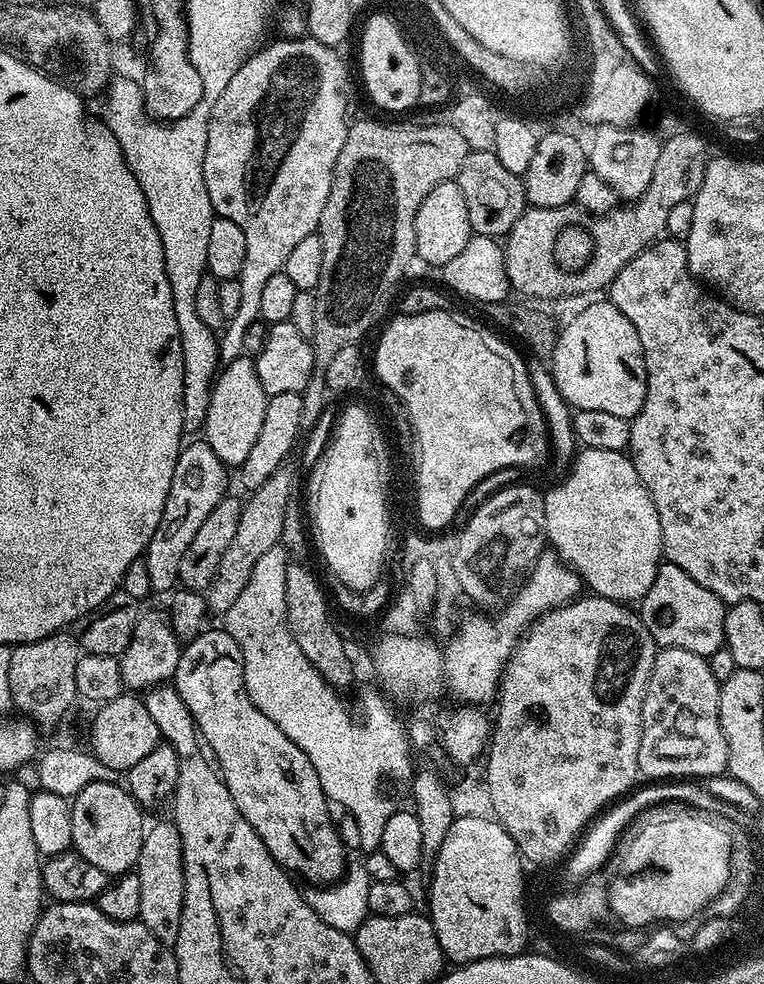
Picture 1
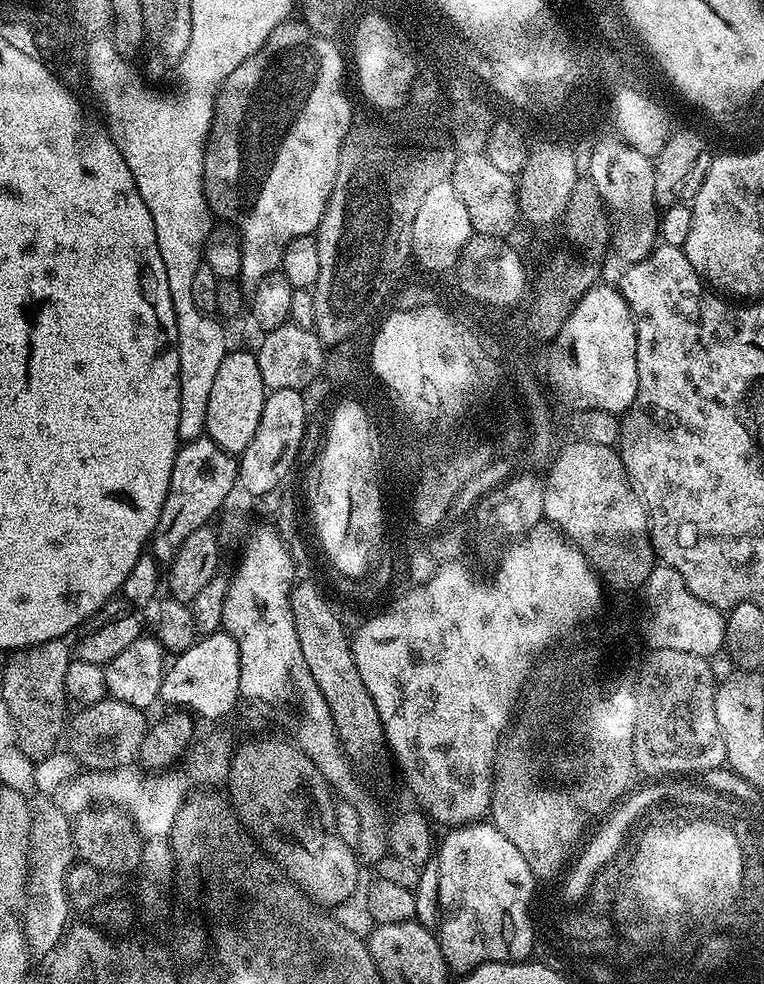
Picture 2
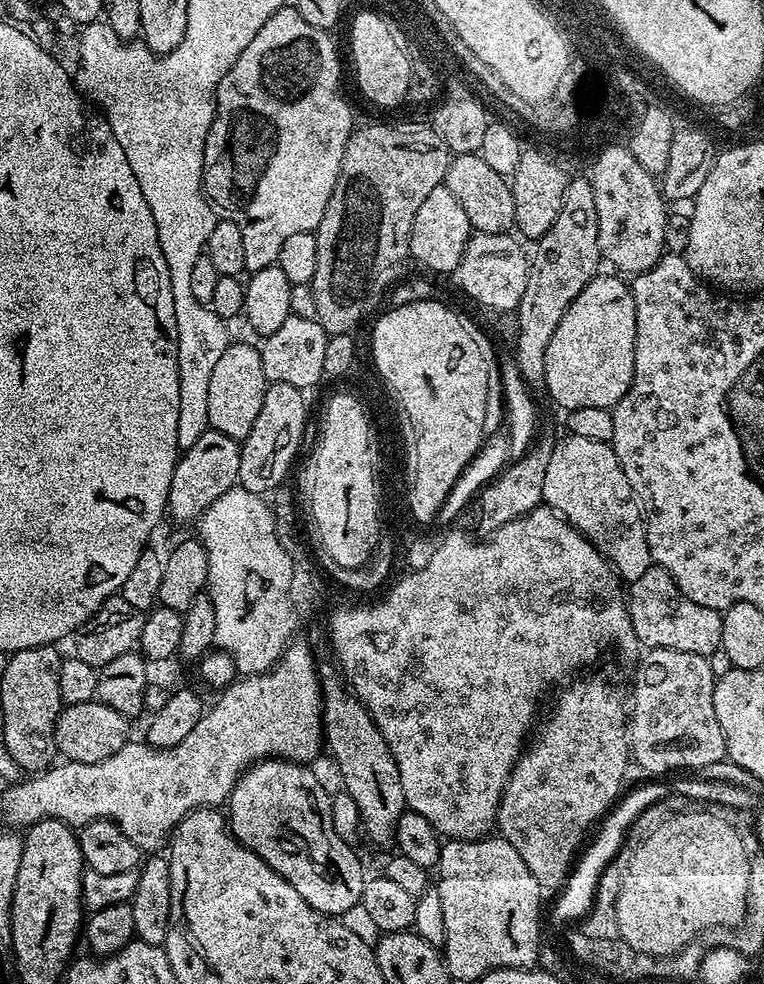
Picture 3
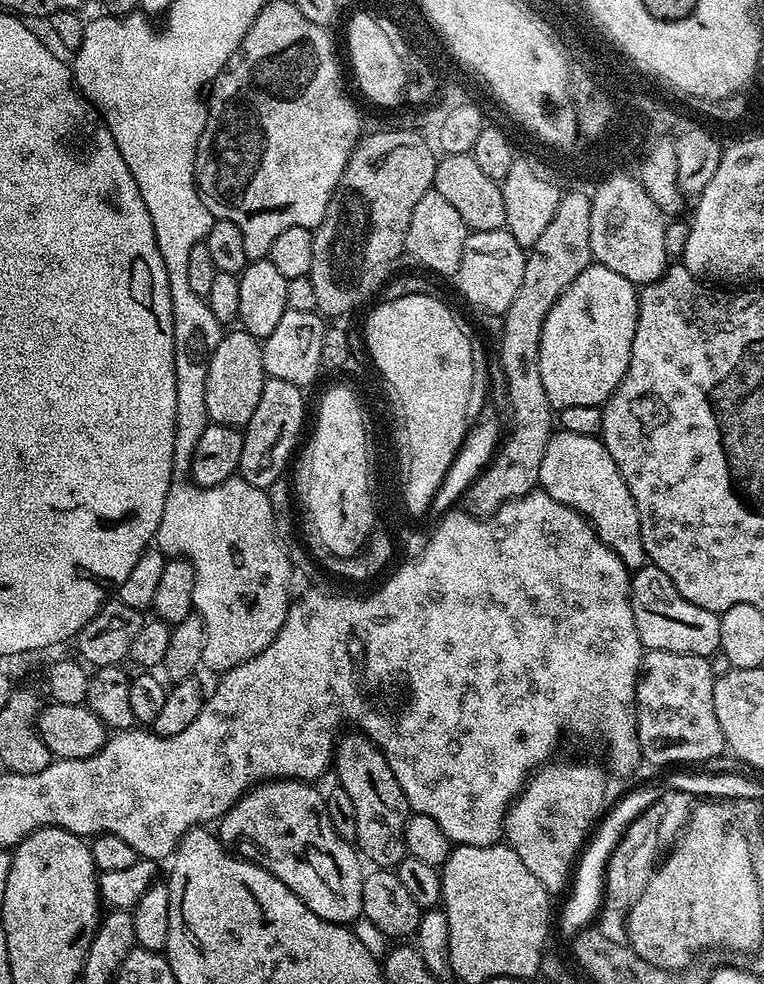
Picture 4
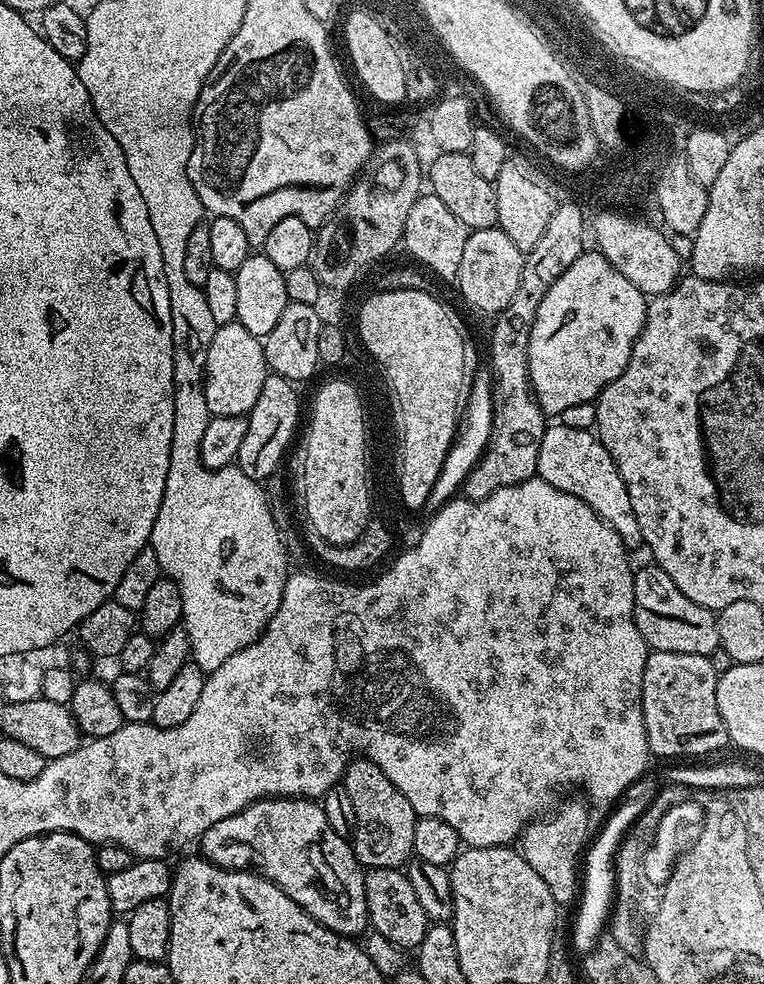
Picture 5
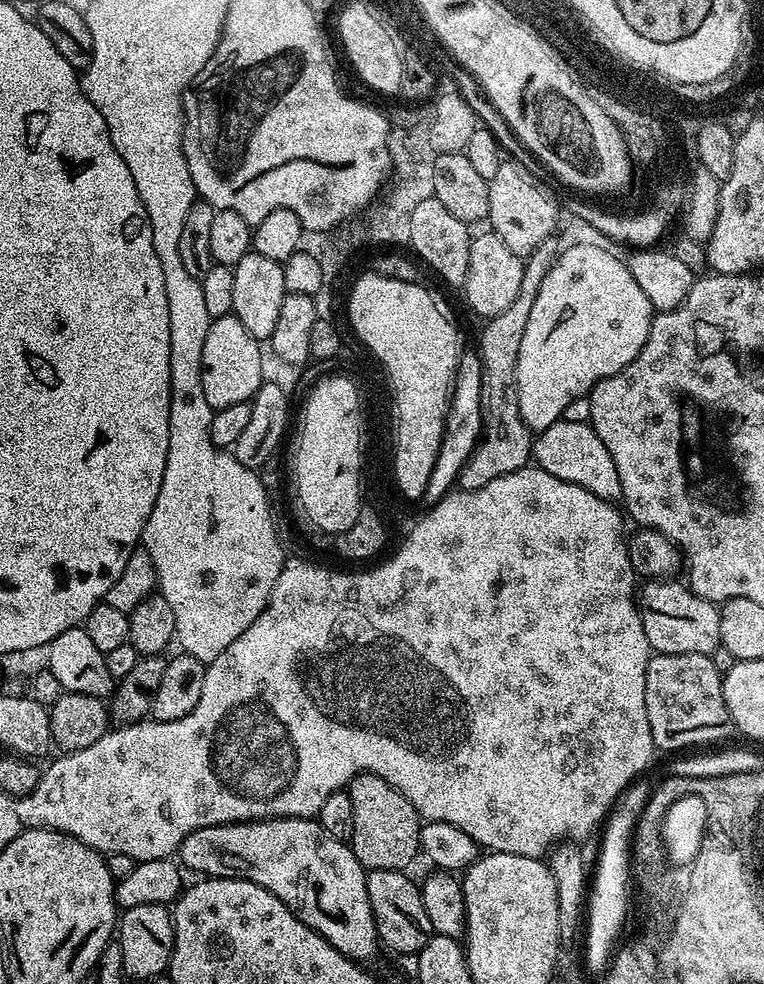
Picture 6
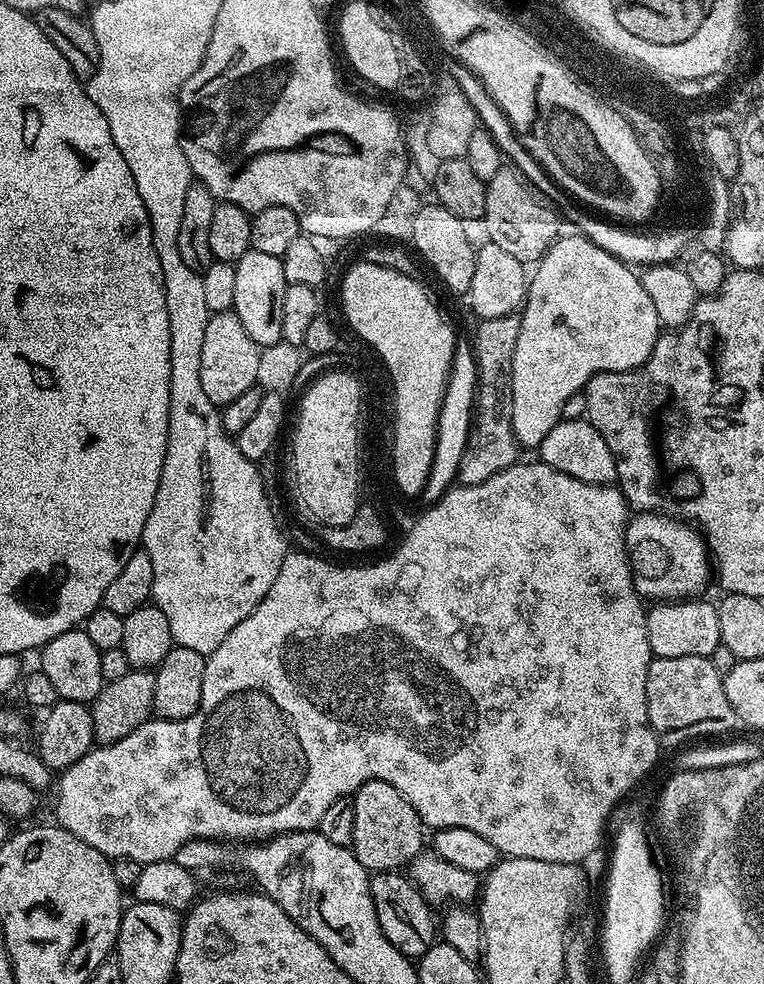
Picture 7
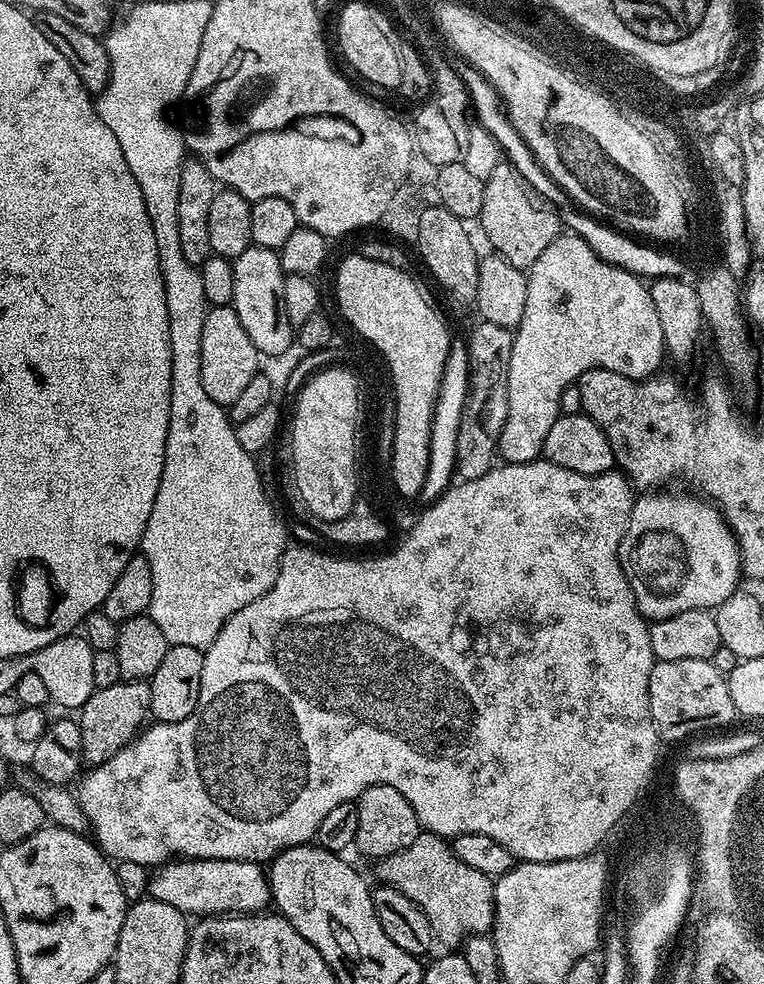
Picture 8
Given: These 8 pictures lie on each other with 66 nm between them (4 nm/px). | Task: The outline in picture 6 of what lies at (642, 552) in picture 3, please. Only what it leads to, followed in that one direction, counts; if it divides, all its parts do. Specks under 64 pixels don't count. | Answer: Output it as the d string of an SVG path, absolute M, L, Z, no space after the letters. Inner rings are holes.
M556 420L535 437L532 460L535 467L546 470L546 474L554 474L554 478L562 478L562 482L582 486L590 490L590 494L598 494L598 498L609 502L620 500L620 479L614 458L610 458L610 450L602 446L602 438L598 438L591 423Z

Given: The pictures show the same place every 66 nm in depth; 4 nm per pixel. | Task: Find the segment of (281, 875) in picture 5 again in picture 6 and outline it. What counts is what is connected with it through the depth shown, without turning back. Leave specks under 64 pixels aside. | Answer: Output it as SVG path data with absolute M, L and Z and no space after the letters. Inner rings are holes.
M275 816L272 820L243 820L241 824L206 826L202 830L194 830L194 834L186 834L186 838L180 844L178 860L187 871L189 868L192 872L200 872L196 874L204 878L223 878L225 880L246 879L250 882L254 882L258 886L270 889L301 922L306 926L310 926L318 934L322 934L322 938L326 938L326 942L330 942L330 946L334 946L334 950L346 954L352 960L368 962L364 960L370 959L371 956L375 954L376 948L378 949L376 923L374 922L372 907L370 906L370 898L366 894L366 870L358 862L358 858L352 852L351 847L349 847L345 841L331 836L329 832L321 826L319 819L309 818L307 816Z

